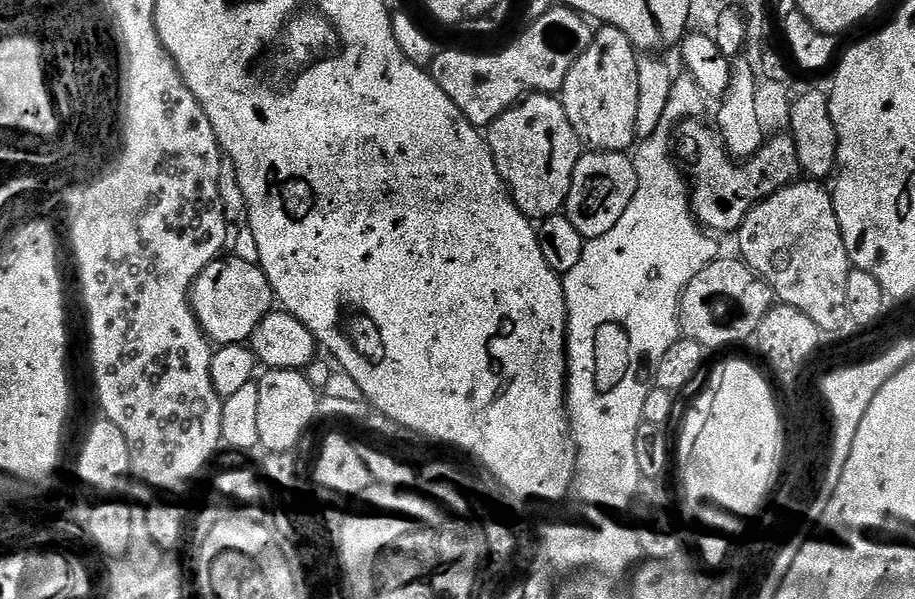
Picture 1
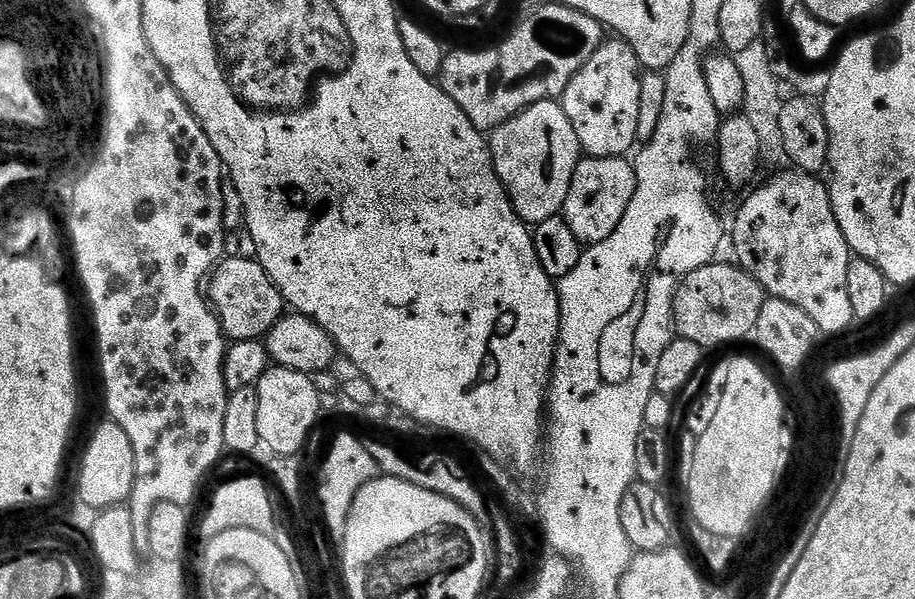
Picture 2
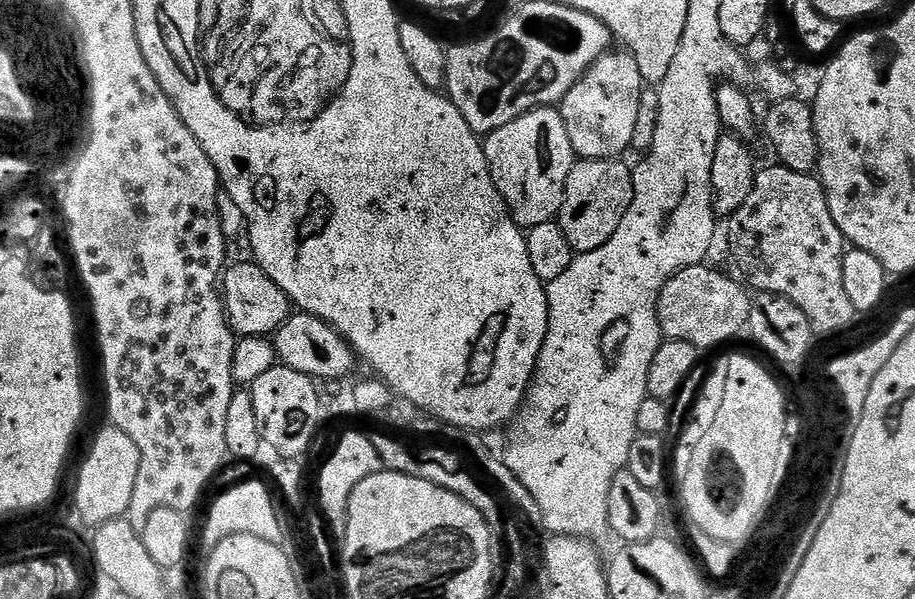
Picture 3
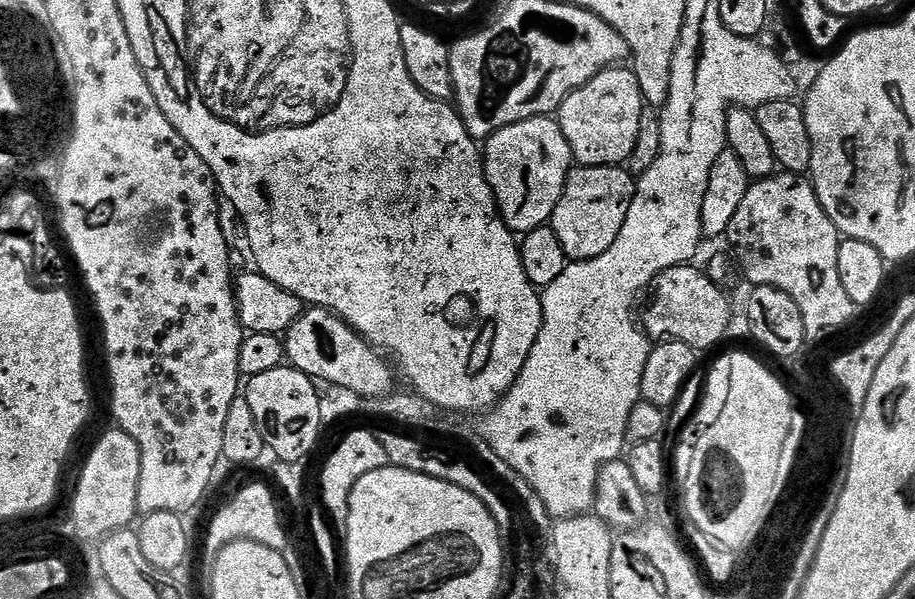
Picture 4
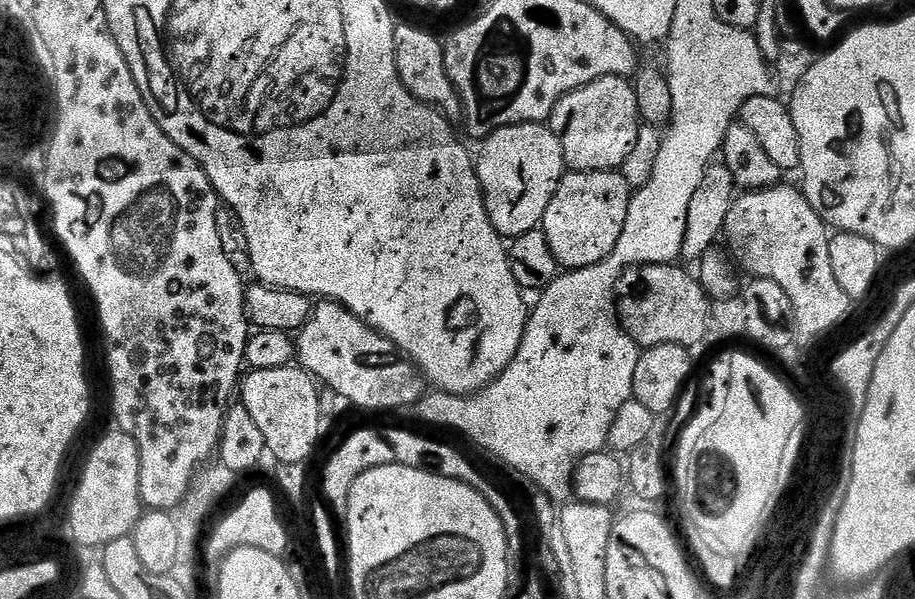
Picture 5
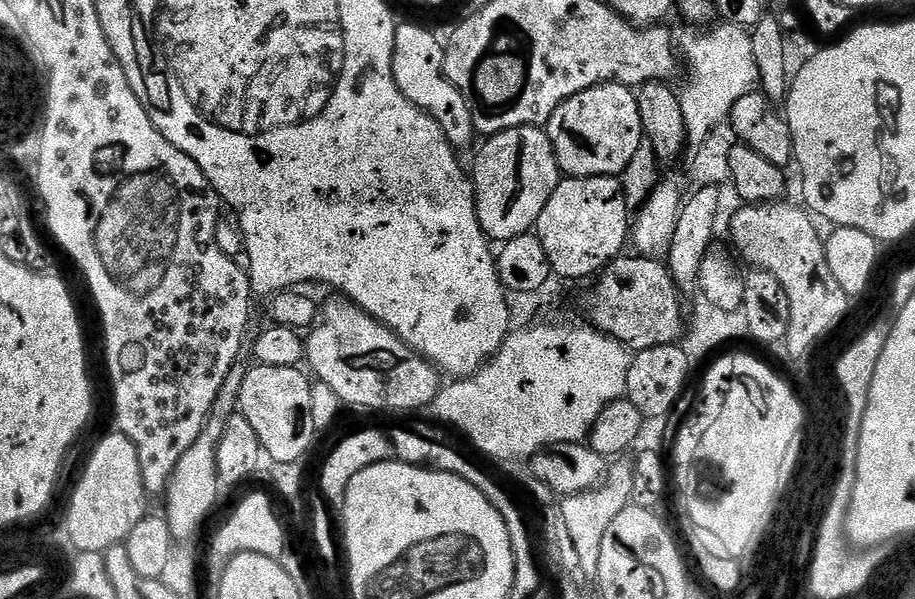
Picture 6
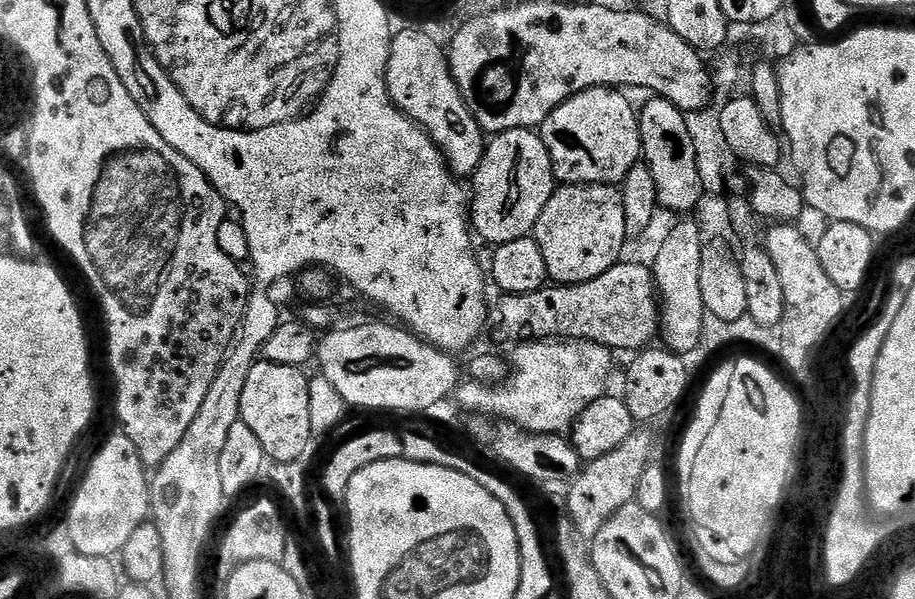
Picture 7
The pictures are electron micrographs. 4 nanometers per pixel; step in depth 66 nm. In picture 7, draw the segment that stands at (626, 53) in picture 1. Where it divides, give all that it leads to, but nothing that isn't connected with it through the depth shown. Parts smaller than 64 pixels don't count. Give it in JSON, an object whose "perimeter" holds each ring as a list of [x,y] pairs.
{"perimeter":[[[588,88],[559,104],[544,123],[539,134],[550,154],[552,169],[561,185],[619,185],[635,164],[641,163],[640,117],[620,90]]]}

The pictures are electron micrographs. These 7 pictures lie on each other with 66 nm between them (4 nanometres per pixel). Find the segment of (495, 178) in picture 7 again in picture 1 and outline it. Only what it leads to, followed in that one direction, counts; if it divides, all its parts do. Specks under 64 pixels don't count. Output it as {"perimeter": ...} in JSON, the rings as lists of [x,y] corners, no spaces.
{"perimeter":[[[533,94],[520,101],[513,108],[508,108],[502,115],[497,118],[486,129],[486,139],[490,150],[494,154],[494,162],[498,166],[498,174],[502,174],[504,184],[508,187],[509,194],[512,195],[512,200],[518,206],[518,210],[522,210],[522,214],[526,214],[529,220],[539,222],[547,216],[557,215],[567,205],[568,195],[570,194],[570,186],[574,178],[574,166],[578,166],[582,155],[582,141],[579,134],[574,130],[574,126],[570,126],[570,118],[566,118],[566,110],[561,106],[559,99],[552,94]]]}

